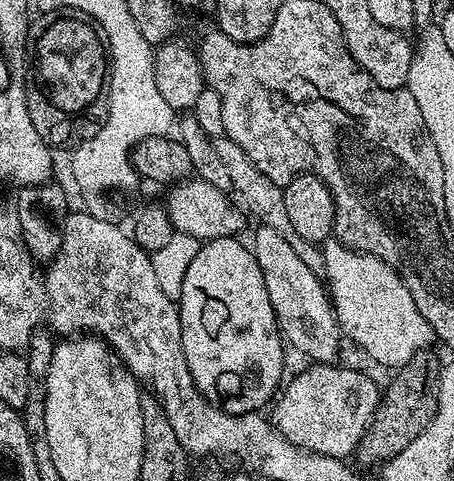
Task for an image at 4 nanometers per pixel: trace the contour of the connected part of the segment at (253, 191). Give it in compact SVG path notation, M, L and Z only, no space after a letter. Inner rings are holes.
M226 135L214 138L214 144L218 158L225 163L225 168L229 171L234 188L243 196L244 203L251 208L250 216L255 216L259 225L268 225L273 227L273 231L285 235L285 239L289 239L289 247L293 247L293 251L297 251L297 256L304 261L305 267L309 267L309 271L322 274L323 250L318 244L303 239L293 229L288 212L285 211L284 186L273 183L273 179L269 179L269 175L261 175L261 171L257 171L257 167L249 159L249 155L245 155L245 151L241 151L241 147L237 147L237 143L233 143Z

